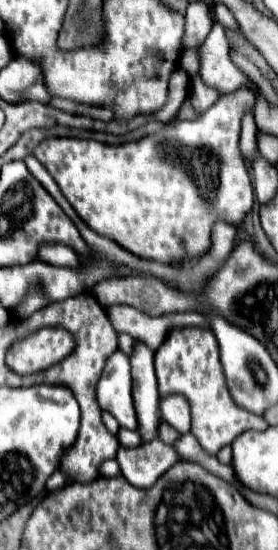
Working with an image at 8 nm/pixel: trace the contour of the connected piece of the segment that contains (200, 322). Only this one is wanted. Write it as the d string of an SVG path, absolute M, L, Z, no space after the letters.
M113 305L107 309L107 315L115 331L129 333L133 339L147 343L153 351L163 343L171 327L211 327L209 319L197 311L187 313L165 313L159 317L145 315L139 309L129 305Z

